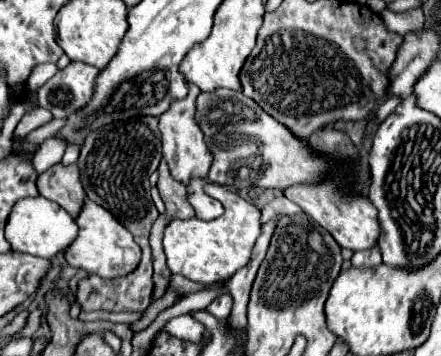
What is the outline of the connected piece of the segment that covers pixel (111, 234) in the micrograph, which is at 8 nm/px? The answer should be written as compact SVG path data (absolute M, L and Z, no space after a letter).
M86 201L78 219L76 219L76 225L80 229L78 237L72 243L72 247L68 247L64 253L66 261L72 267L100 275L104 279L114 279L114 277L128 275L140 263L140 247L134 243L130 231L126 231L120 225L120 221L104 207L100 207L92 201Z

